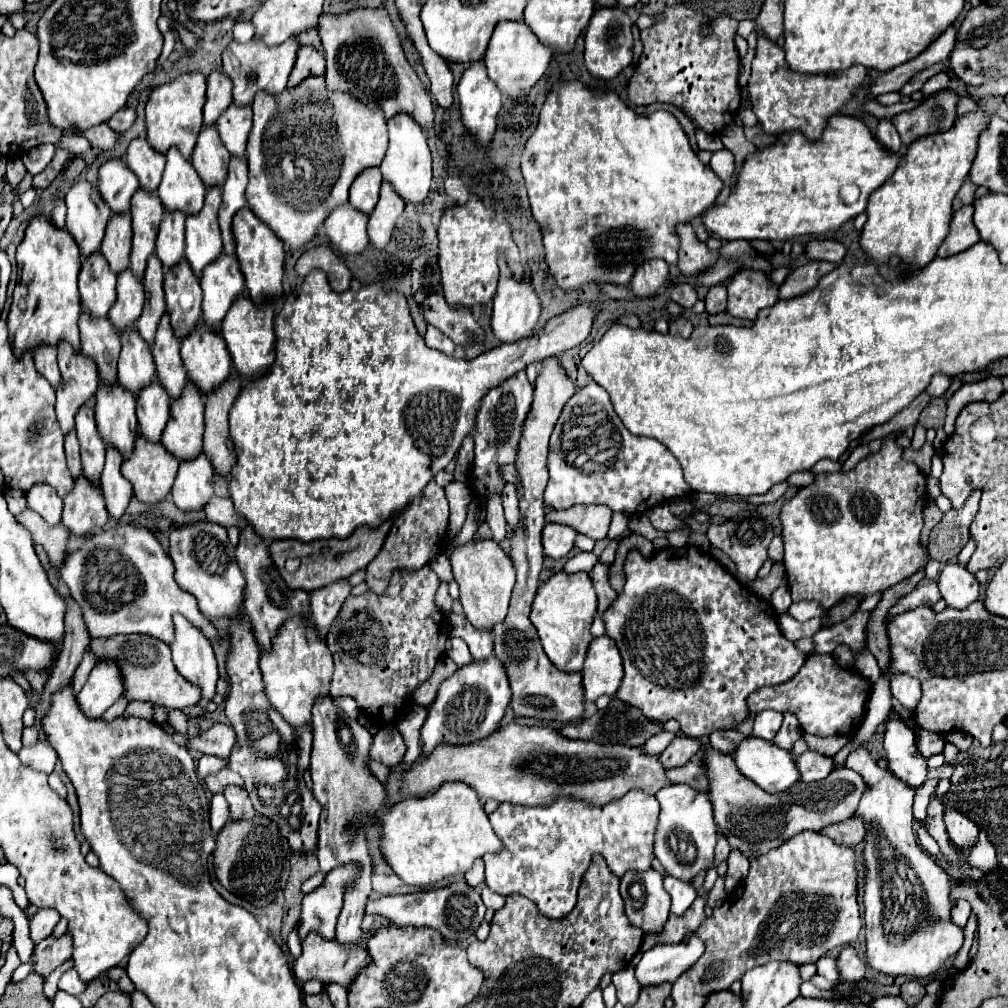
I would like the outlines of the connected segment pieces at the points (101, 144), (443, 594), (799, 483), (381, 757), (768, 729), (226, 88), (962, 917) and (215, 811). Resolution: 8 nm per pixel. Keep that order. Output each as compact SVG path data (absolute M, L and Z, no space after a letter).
M99 124L95 128L85 128L85 130L73 128L71 134L85 136L91 142L91 146L97 146L101 150L107 150L107 148L111 148L117 142L117 132L113 132L107 124Z
M441 582L439 584L439 588L437 588L437 596L435 596L435 604L439 606L439 610L443 612L443 614L449 614L451 612L451 596L449 596L449 592L447 592L447 582Z
M809 471L797 472L792 474L788 479L787 483L790 487L797 486L797 487L805 487L809 486L813 483L814 475Z
M397 726L381 728L371 742L371 758L393 768L397 766L405 756L405 742Z
M763 710L755 716L755 724L753 724L753 734L761 736L765 740L773 740L773 736L779 732L783 722L783 714L775 712L775 710Z
M215 70L211 76L207 76L207 102L203 108L205 124L215 124L221 112L227 110L227 106L233 102L231 92L231 80L227 80L227 74L223 70Z
M957 900L951 908L951 920L957 924L957 926L965 926L967 918L971 914L971 906L967 904L967 900Z
M215 794L211 800L211 828L213 834L219 834L221 828L229 822L229 808L223 800L223 794Z

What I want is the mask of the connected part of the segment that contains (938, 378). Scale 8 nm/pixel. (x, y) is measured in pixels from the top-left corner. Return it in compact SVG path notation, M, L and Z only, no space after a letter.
M935 374L933 378L931 378L931 382L929 382L929 386L927 386L927 394L929 396L933 396L933 398L939 398L939 396L943 396L945 392L947 392L947 388L949 388L949 384L951 384L951 378L947 378L947 374Z

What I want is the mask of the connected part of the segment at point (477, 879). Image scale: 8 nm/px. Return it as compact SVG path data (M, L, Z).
M475 860L475 864L465 872L465 880L469 886L479 886L483 882L483 860Z

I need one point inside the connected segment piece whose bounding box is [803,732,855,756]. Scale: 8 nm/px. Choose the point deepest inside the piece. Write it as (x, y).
(827, 745)

